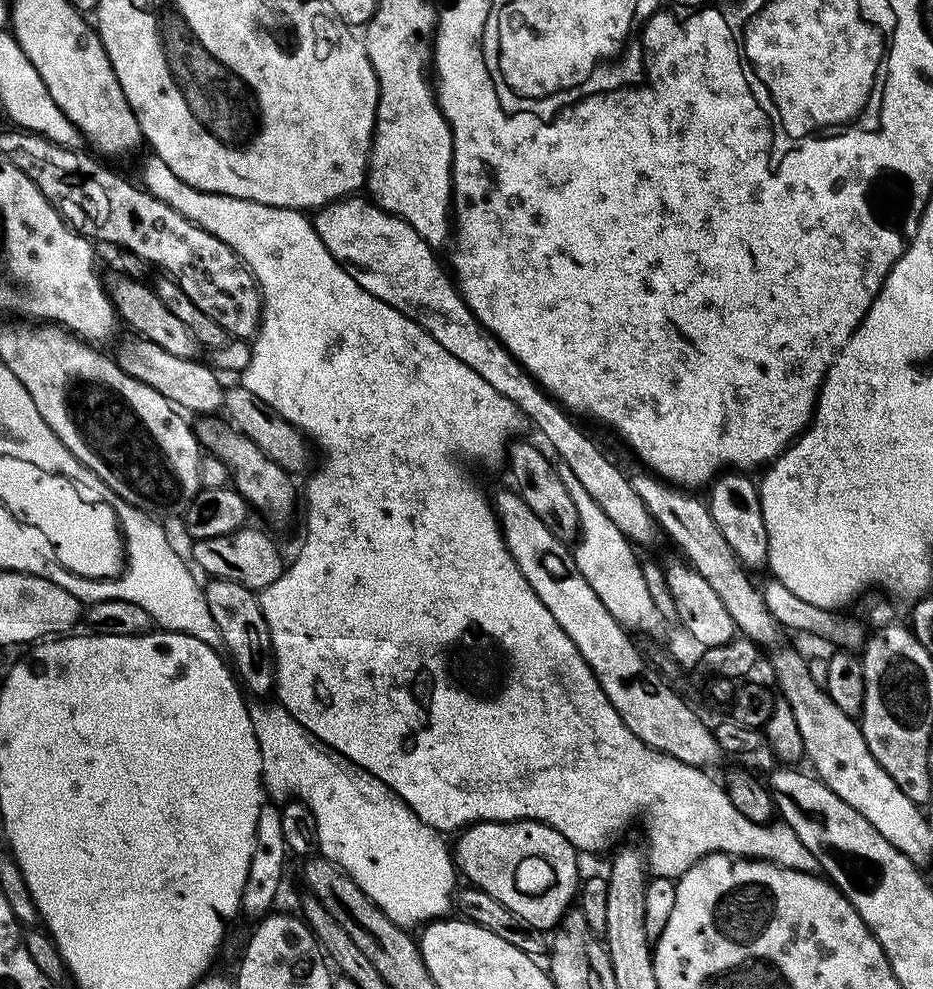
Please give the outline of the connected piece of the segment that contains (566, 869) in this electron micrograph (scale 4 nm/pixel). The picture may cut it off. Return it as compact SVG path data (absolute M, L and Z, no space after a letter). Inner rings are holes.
M485 820L468 825L459 836L460 841L457 842L456 848L454 844L454 860L463 879L465 876L469 885L486 890L490 898L498 898L502 906L510 906L510 910L530 922L530 926L541 930L555 929L565 912L573 907L578 896L578 881L581 879L580 864L576 861L578 850L549 824L541 824L539 820Z

